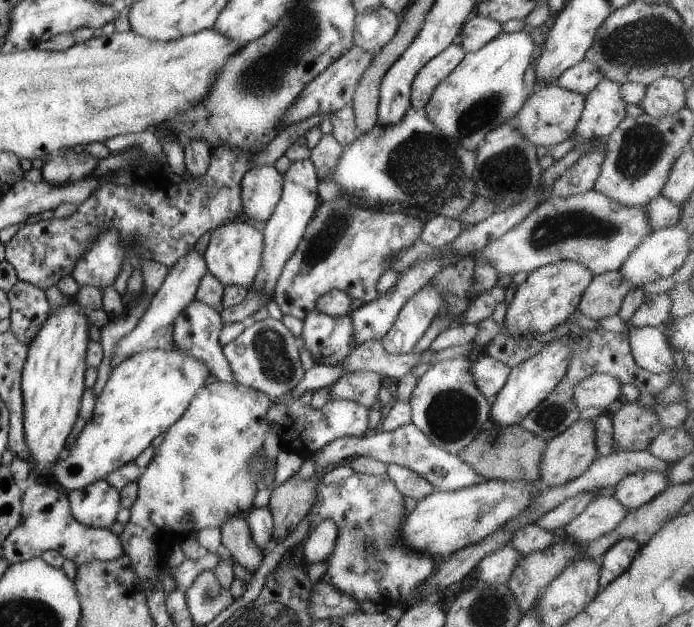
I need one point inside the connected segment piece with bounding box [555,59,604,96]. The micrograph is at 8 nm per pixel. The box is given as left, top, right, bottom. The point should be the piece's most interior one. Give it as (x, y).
(582, 78)

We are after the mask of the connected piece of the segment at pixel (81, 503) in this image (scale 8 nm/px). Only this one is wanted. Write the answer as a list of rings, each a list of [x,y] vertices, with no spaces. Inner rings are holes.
[[[106,479],[68,493],[72,516],[84,526],[110,529],[120,512],[120,493]]]

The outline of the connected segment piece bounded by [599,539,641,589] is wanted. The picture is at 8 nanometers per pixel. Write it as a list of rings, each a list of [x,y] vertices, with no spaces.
[[[634,539],[616,541],[600,560],[600,588],[606,588],[608,584],[626,572],[640,549],[639,542]]]

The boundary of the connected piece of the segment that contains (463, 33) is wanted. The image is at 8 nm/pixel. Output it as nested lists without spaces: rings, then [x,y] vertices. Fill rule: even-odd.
[[[473,14],[460,31],[461,45],[467,53],[478,52],[502,32],[502,23],[497,20]]]

